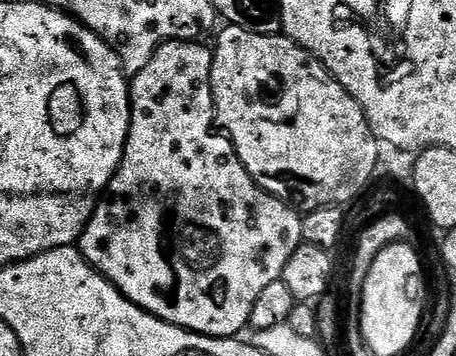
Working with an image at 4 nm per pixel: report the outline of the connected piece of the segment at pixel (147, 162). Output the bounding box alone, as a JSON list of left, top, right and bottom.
[79,40,302,338]

